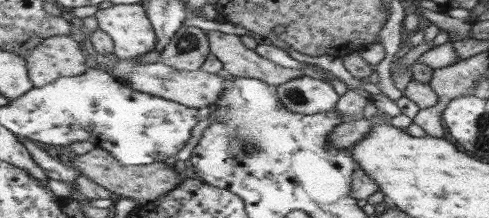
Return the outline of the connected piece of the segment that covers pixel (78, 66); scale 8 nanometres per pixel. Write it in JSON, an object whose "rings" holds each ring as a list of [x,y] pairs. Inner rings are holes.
{"rings":[[[75,34],[46,38],[29,57],[27,66],[32,83],[40,88],[62,77],[86,73],[88,62],[81,38]]]}

